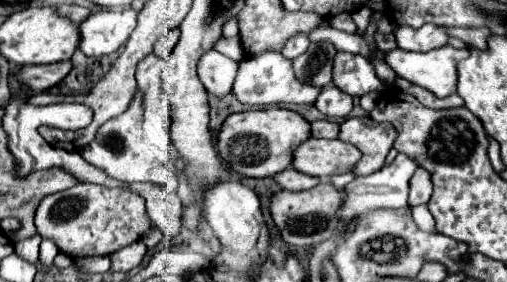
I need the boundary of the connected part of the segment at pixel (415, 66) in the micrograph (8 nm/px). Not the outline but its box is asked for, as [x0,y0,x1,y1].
[384,46,468,98]

